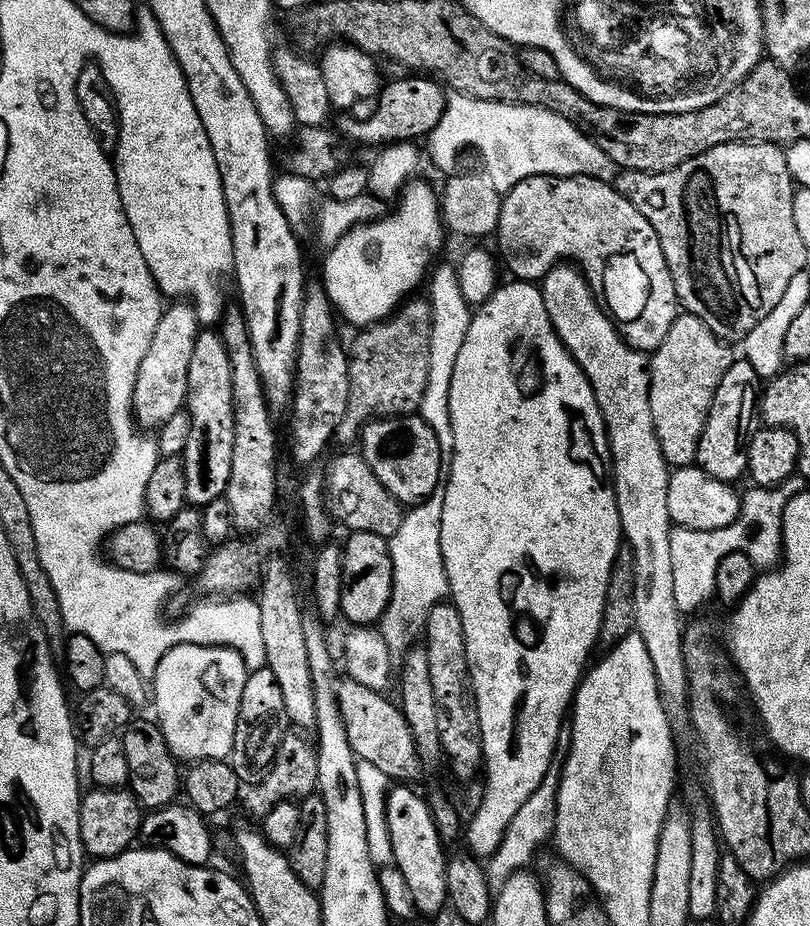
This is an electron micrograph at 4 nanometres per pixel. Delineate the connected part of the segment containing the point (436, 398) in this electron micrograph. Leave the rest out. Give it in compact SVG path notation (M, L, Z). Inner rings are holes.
M439 262L428 278L428 301L431 306L430 365L427 384L418 414L434 430L441 451L441 468L438 469L438 483L426 499L409 507L404 514L402 526L393 536L387 537L390 562L392 563L392 593L383 618L378 622L378 631L389 649L404 650L409 647L408 624L419 625L425 614L435 604L449 595L448 575L444 569L440 527L442 526L442 504L445 502L445 483L450 476L450 462L453 461L453 431L449 420L450 377L454 372L455 359L462 350L466 333L472 321L472 308L459 284L455 263Z

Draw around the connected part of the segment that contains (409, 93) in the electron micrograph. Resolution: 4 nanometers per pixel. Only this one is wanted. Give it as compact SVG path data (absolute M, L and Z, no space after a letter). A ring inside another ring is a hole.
M404 74L408 76L400 76L397 80L392 80L383 85L380 89L380 95L374 101L372 113L369 114L368 120L359 120L358 117L352 116L356 114L344 114L338 125L338 131L345 141L357 140L360 144L378 144L376 146L384 146L389 142L395 141L419 141L421 138L427 137L429 132L434 130L434 126L438 126L438 118L442 118L444 113L444 102L446 92L443 87L435 79L429 78L424 74Z

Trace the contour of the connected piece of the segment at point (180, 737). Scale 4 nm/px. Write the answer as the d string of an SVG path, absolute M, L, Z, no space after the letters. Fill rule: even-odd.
M179 644L168 649L168 653L158 662L155 676L151 677L150 692L154 704L156 700L155 719L177 761L228 760L231 757L234 726L238 722L238 706L242 702L242 686L249 671L233 648L213 644Z

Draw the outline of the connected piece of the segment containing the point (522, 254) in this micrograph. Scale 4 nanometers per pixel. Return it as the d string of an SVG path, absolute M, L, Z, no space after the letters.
M531 176L530 178L522 178L522 182L518 182L514 187L503 193L494 233L495 240L497 246L500 247L499 259L502 264L502 259L504 259L505 266L516 275L513 277L520 282L539 282L544 279L545 274L551 268L561 262L571 262L579 268L583 272L592 293L602 301L602 307L607 312L608 317L612 319L612 325L620 331L622 339L632 348L637 348L645 354L651 354L656 351L656 348L662 342L662 338L666 338L666 334L670 334L670 326L678 314L678 301L674 290L674 278L666 266L666 258L662 254L658 234L654 230L654 226L650 226L650 222L646 222L644 215L609 181L599 180L593 176Z

